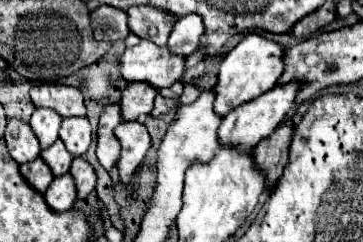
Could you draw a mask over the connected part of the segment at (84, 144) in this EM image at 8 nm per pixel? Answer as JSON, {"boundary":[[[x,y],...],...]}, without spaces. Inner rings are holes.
{"boundary":[[[64,118],[60,126],[60,140],[72,156],[84,156],[90,146],[88,118]]]}

